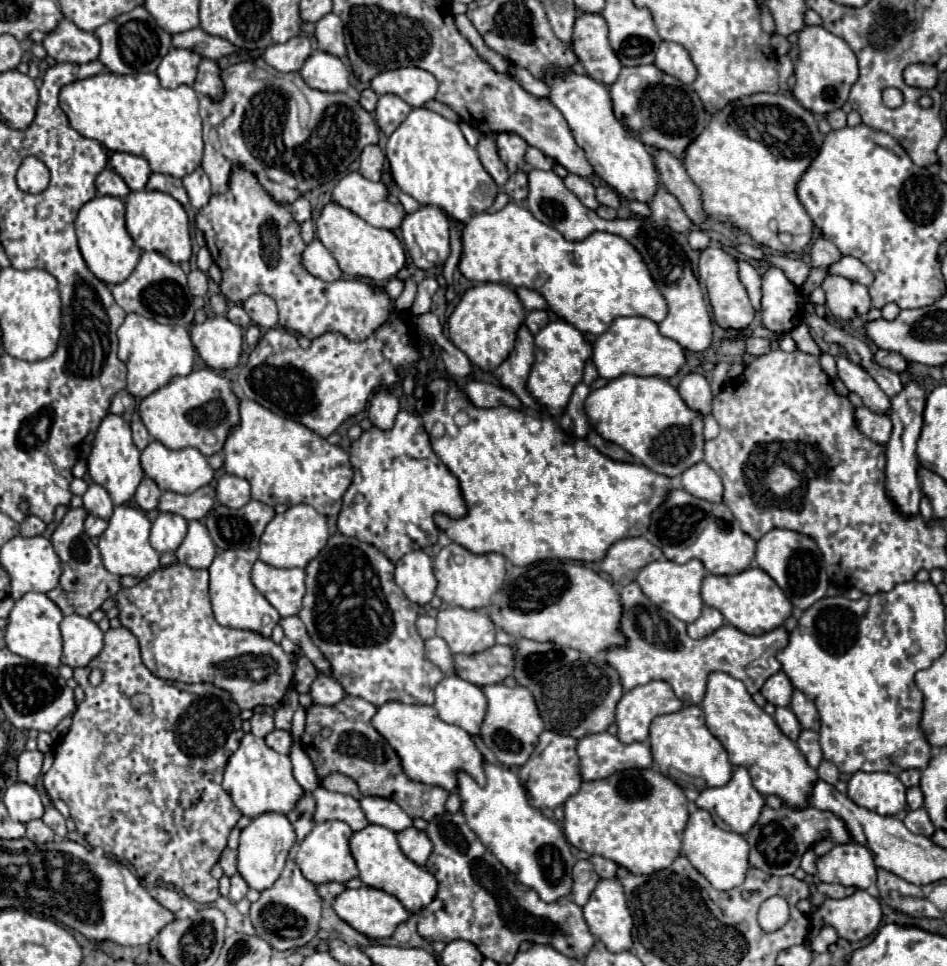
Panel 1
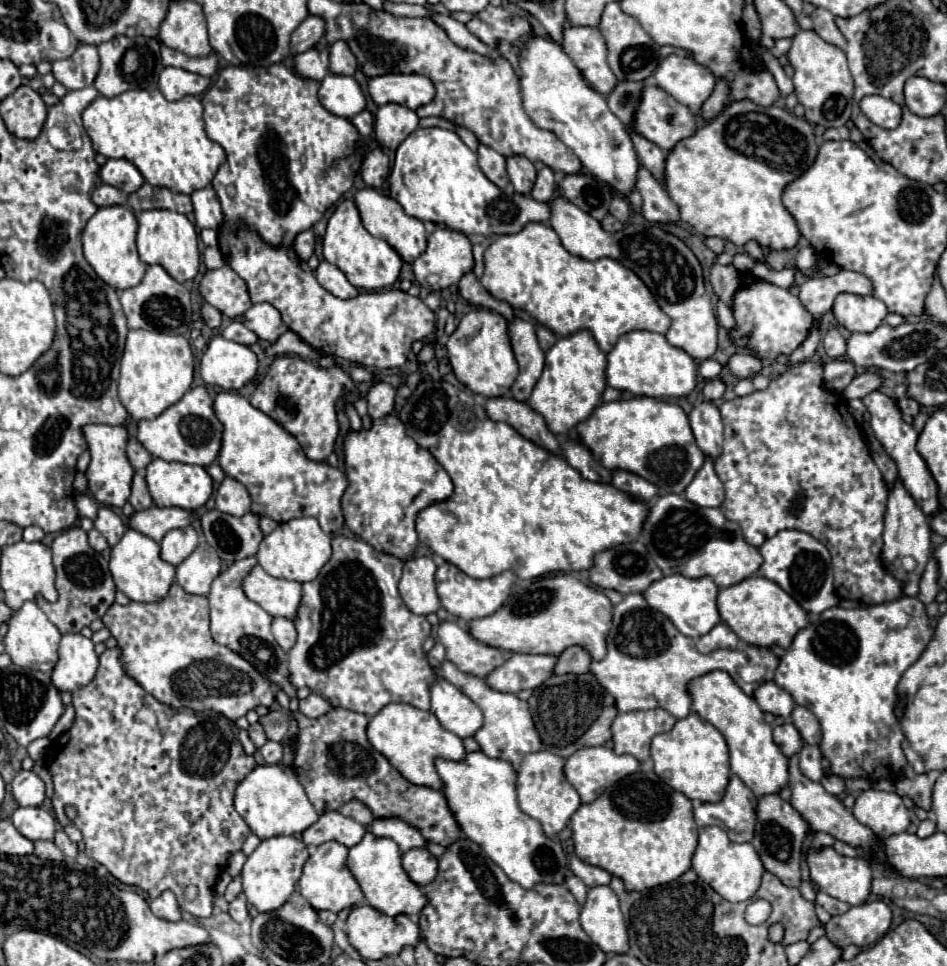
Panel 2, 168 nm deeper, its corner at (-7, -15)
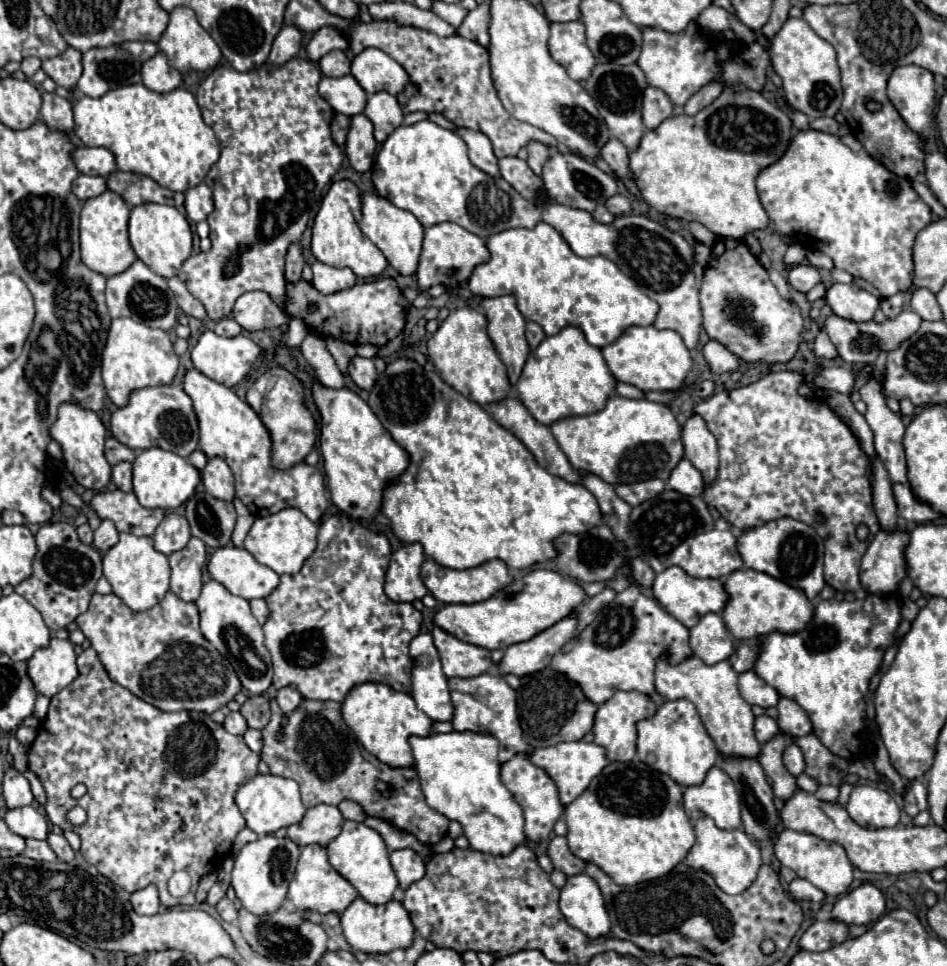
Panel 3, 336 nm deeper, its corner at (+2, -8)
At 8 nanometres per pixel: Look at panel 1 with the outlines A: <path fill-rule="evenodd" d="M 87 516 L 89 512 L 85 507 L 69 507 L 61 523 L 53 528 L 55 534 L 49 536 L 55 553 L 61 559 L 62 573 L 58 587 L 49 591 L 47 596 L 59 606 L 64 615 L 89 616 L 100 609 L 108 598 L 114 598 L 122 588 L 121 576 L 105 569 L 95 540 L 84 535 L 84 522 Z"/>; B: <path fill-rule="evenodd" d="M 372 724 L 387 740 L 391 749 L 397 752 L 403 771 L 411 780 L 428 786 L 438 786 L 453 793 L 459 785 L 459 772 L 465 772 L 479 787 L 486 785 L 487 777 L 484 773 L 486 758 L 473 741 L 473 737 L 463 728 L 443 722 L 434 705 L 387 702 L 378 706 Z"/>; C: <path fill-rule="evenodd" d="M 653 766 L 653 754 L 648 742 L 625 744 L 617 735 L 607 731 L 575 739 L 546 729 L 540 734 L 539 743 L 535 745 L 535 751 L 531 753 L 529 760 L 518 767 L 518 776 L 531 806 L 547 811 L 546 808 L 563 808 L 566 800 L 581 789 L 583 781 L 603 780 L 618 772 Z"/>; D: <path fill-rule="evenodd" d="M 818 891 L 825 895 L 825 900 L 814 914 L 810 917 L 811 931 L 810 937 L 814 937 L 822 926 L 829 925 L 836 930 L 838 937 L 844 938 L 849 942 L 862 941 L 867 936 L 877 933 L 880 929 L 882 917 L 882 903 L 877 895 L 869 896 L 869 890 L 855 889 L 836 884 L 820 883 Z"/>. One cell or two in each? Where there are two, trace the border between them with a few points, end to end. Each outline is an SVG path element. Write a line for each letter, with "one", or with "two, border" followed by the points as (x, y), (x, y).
A: one
B: one
C: two, border (578, 739), (576, 753), (579, 759), (580, 776), (583, 780)
D: two, border (857, 891), (841, 898), (826, 897)

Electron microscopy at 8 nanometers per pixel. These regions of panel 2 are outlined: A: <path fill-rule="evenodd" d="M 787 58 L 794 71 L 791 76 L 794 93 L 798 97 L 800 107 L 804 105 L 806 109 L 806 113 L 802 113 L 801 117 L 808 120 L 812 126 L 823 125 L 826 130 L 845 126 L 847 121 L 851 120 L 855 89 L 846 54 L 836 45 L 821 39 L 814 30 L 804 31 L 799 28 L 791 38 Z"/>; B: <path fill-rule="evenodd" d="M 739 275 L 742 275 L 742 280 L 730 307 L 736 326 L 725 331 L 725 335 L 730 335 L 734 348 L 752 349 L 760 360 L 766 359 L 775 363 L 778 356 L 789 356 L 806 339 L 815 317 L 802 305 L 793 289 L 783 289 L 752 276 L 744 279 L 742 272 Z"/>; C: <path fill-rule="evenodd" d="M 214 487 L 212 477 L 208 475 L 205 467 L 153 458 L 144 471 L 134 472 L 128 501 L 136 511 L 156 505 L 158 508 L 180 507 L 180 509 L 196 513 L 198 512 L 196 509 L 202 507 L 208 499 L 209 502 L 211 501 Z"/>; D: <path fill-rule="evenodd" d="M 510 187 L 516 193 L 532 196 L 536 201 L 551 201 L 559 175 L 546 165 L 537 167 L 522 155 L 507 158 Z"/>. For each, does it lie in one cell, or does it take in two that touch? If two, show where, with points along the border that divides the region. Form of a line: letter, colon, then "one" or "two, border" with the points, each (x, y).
A: one
B: one
C: two, border (144, 471), (145, 485), (153, 504)
D: two, border (538, 167), (530, 191), (531, 195)

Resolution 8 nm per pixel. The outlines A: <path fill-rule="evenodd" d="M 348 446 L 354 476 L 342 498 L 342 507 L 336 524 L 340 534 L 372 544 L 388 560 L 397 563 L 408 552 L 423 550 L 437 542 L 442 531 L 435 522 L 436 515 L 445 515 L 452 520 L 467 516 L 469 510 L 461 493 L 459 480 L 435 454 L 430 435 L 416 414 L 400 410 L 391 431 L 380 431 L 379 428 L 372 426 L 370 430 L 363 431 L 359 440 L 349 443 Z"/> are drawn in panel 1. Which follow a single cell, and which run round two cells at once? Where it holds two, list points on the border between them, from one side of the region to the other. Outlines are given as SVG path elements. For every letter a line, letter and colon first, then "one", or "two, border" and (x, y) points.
A: one

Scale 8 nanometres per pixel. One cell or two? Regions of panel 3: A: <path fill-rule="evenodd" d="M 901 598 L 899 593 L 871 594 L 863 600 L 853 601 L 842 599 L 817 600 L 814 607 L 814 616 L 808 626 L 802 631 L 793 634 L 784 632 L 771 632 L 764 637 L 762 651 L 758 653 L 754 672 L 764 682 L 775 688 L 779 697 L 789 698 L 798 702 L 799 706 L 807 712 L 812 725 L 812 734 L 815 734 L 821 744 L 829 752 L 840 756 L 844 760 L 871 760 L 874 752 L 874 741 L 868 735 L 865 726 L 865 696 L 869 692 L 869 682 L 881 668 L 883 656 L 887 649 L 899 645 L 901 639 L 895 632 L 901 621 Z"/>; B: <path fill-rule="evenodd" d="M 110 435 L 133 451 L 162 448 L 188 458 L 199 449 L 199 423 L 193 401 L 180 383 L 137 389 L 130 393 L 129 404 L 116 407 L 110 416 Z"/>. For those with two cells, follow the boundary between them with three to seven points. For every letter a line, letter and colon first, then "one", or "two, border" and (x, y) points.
A: one
B: one

